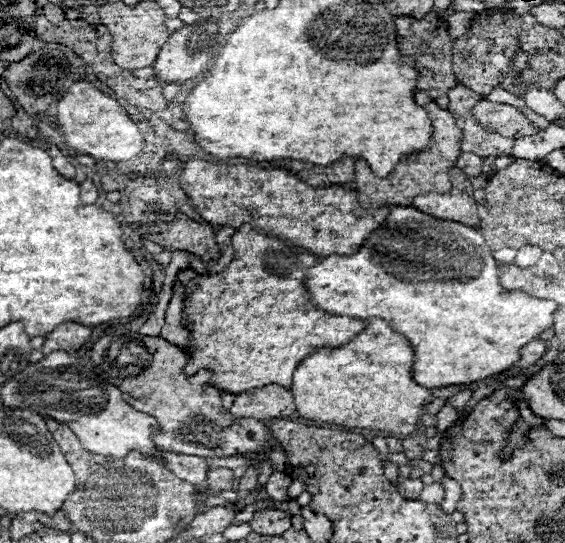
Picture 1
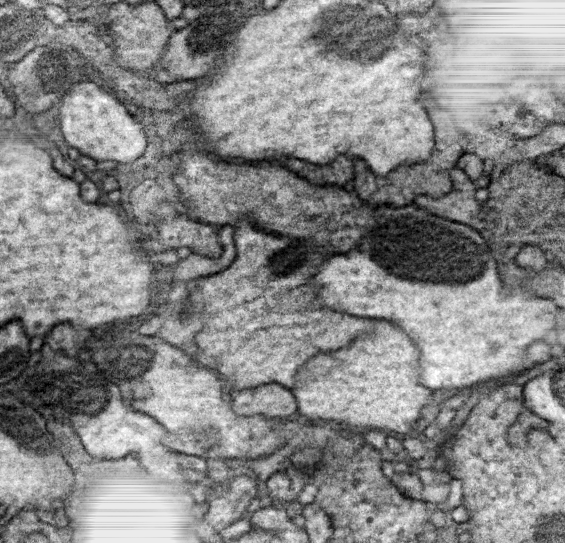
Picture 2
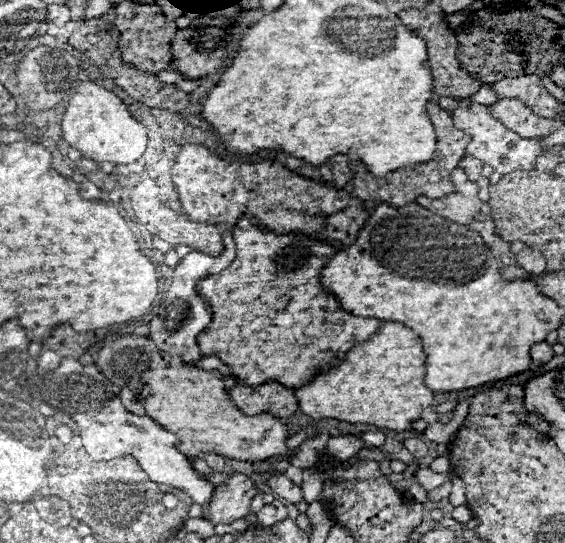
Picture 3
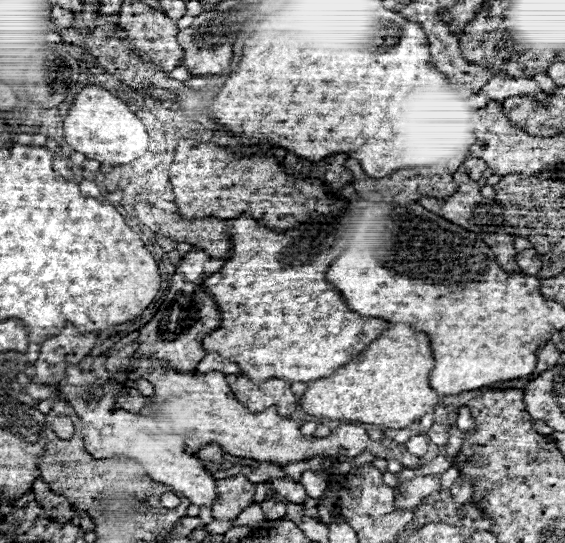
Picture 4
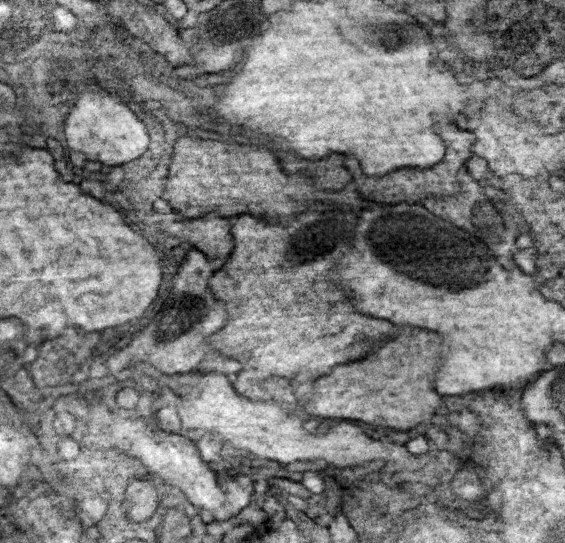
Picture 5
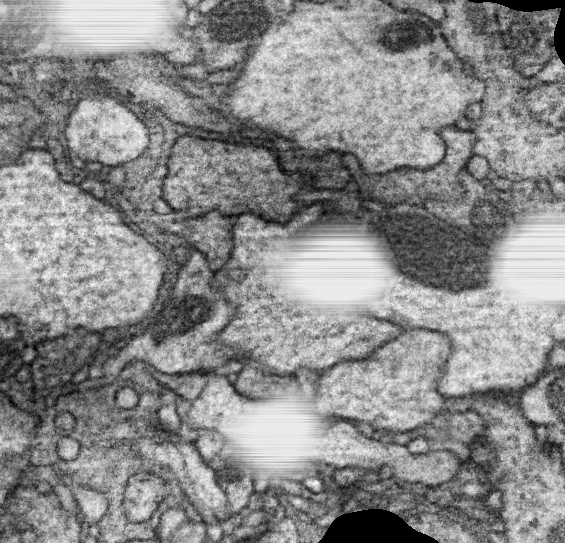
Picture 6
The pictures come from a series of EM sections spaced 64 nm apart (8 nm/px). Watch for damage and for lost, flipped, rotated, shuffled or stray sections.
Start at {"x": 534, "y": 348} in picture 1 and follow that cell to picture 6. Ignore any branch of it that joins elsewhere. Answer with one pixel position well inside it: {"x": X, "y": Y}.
{"x": 562, "y": 357}

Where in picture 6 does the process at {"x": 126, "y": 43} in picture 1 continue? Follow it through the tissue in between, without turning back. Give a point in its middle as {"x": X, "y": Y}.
{"x": 180, "y": 50}

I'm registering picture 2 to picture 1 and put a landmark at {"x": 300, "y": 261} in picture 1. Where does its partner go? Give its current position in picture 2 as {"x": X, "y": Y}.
{"x": 300, "y": 261}

